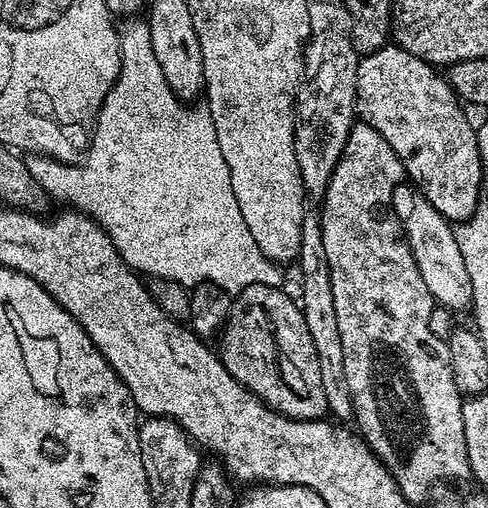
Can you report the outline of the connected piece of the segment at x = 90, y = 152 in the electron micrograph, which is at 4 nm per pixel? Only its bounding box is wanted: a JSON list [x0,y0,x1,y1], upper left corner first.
[25,17,282,296]

